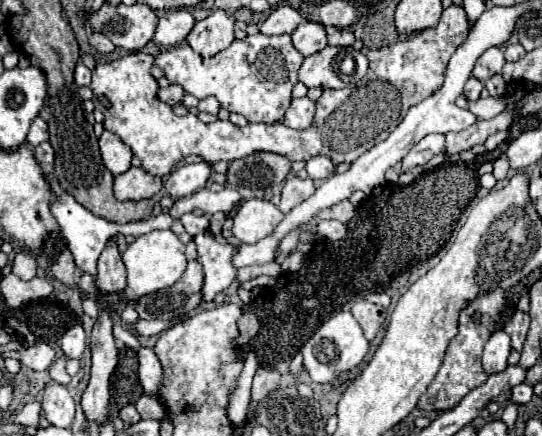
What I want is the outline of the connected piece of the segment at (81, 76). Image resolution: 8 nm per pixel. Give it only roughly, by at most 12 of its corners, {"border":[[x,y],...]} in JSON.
{"border":[[82,61],[76,65],[76,85],[90,85],[90,69]]}

